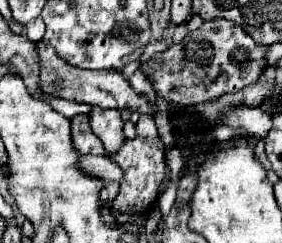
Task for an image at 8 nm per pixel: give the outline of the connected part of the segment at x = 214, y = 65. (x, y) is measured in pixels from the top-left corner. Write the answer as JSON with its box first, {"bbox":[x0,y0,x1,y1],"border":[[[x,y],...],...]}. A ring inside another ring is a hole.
{"bbox":[141,18,265,106],"border":[[[217,18],[203,22],[203,26],[189,32],[183,42],[171,44],[155,58],[143,62],[141,72],[153,78],[153,86],[163,100],[189,106],[189,102],[207,102],[255,82],[265,68],[263,52],[263,46],[255,44],[243,28],[237,28],[231,20]]]}

